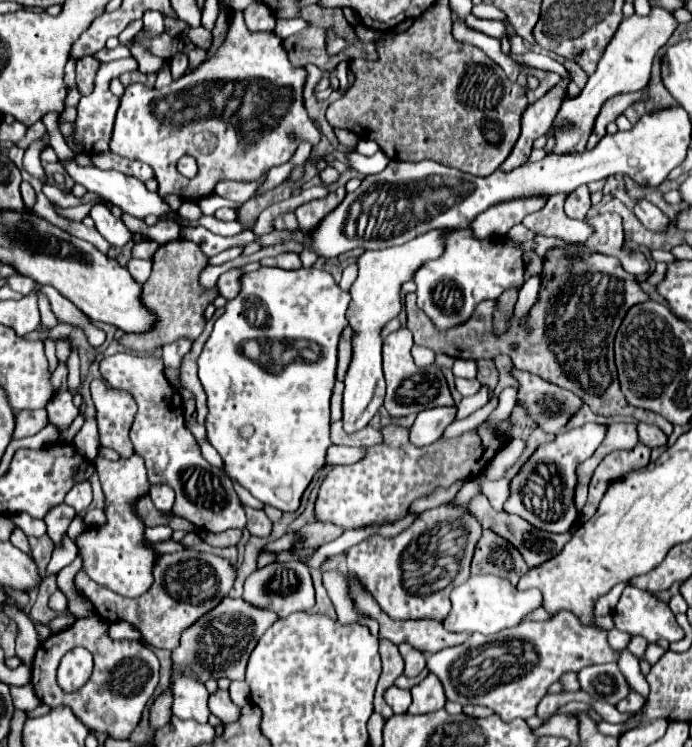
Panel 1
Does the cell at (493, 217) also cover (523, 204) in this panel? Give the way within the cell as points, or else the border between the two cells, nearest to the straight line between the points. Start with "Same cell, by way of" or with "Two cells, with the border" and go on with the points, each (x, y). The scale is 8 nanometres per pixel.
Same cell, by way of (506, 211)

